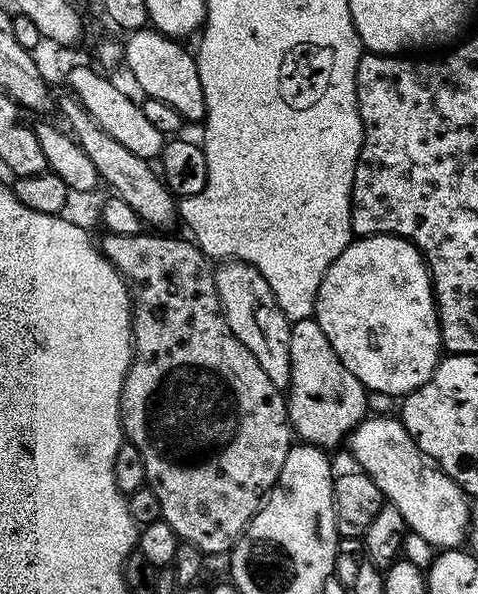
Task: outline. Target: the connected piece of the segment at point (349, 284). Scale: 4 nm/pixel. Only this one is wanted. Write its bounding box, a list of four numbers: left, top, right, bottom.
[313,235,444,397]

